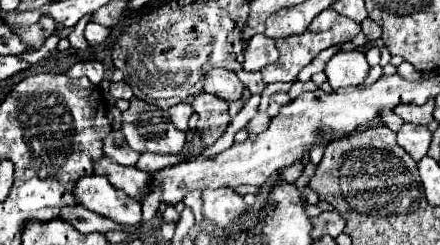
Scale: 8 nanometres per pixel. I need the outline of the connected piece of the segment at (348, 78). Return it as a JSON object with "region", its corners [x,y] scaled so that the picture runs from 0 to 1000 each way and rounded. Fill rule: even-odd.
{"region":[[[816,204],[802,212],[766,212],[739,269],[739,302],[757,367],[798,343],[825,343],[839,302],[839,261],[830,220]]]}

